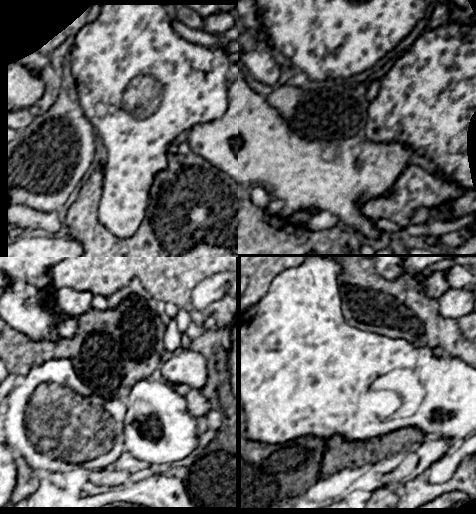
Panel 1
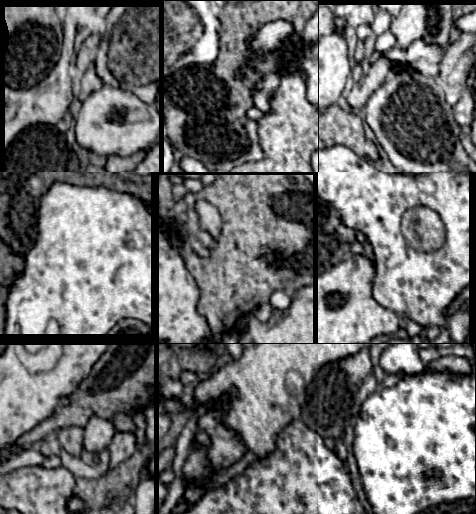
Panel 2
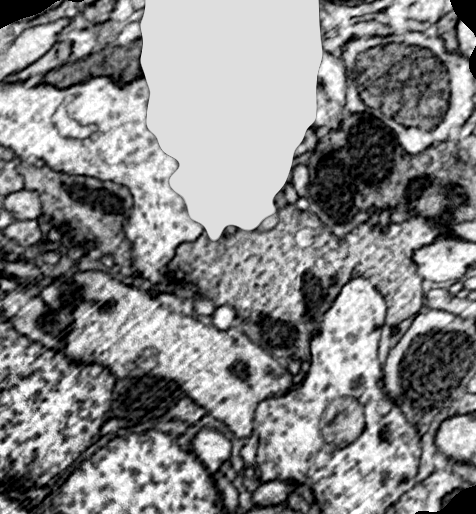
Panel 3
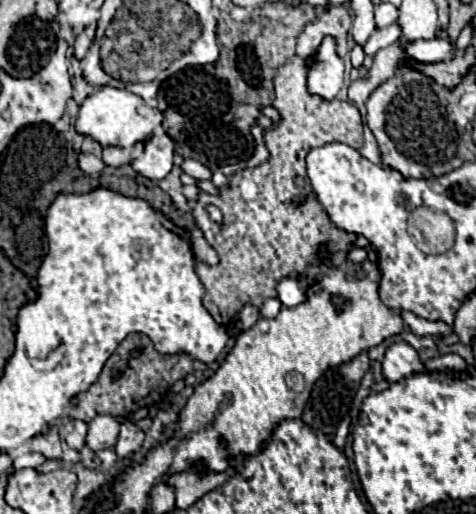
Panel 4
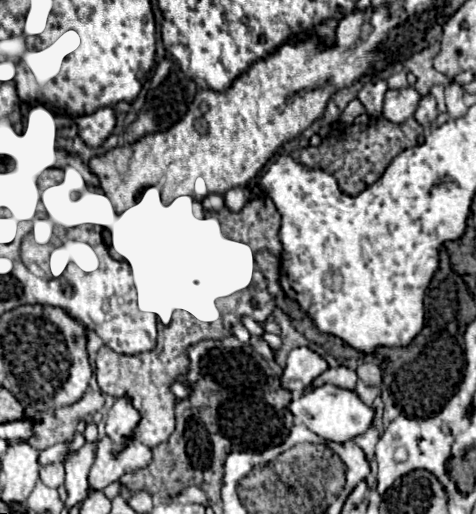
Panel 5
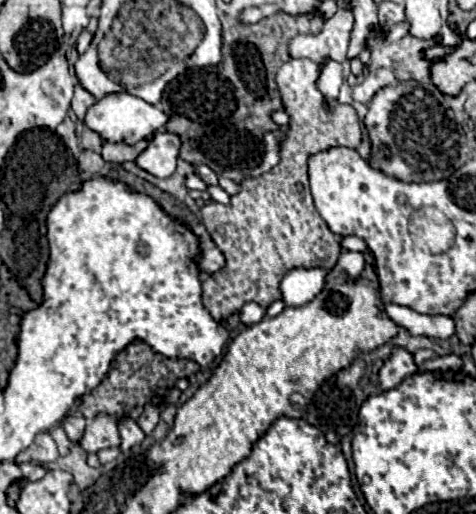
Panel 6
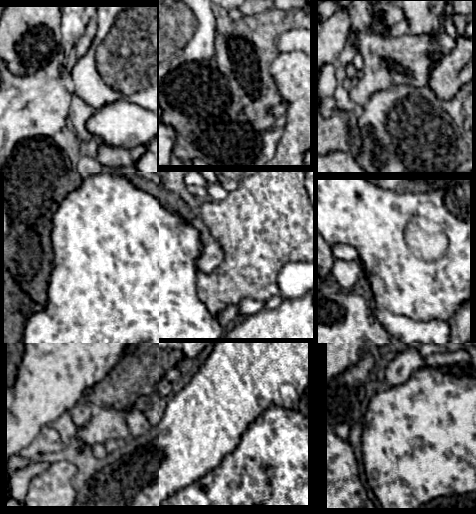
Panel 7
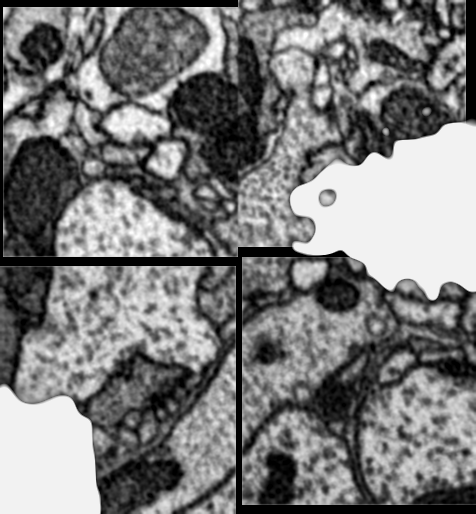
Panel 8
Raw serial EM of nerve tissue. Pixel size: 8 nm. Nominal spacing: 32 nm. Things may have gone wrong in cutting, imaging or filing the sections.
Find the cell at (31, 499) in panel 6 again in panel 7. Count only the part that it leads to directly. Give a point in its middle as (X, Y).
(51, 498)

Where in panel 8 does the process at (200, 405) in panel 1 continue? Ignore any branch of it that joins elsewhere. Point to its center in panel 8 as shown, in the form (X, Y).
(112, 153)

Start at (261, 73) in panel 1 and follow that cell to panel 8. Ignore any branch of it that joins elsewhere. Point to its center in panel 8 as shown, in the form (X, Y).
(400, 362)

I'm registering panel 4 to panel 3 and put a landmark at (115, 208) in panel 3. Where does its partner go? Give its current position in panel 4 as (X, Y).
(143, 349)

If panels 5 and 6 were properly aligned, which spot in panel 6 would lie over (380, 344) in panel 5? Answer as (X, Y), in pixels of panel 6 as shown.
(84, 193)

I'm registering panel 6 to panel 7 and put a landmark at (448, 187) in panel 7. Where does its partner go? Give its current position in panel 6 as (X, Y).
(454, 179)

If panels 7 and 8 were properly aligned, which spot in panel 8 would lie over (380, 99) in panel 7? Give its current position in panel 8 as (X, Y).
(374, 89)

